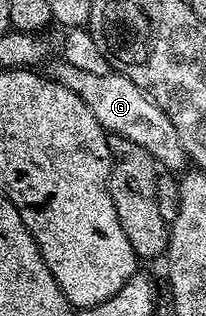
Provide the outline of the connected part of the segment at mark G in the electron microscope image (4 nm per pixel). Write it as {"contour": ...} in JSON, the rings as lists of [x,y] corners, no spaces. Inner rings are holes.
{"contour":[[[65,59],[56,60],[51,72],[49,71],[50,79],[65,86],[65,90],[73,90],[73,94],[77,94],[77,98],[81,98],[81,102],[85,102],[85,106],[93,110],[93,118],[97,118],[104,132],[112,136],[129,138],[129,142],[137,142],[137,146],[149,150],[149,154],[156,162],[162,167],[163,164],[167,167],[164,169],[175,170],[171,168],[184,167],[183,143],[177,130],[173,130],[173,122],[169,122],[167,115],[132,80],[114,70],[104,76],[88,74],[77,66],[69,66],[69,62]]]}

